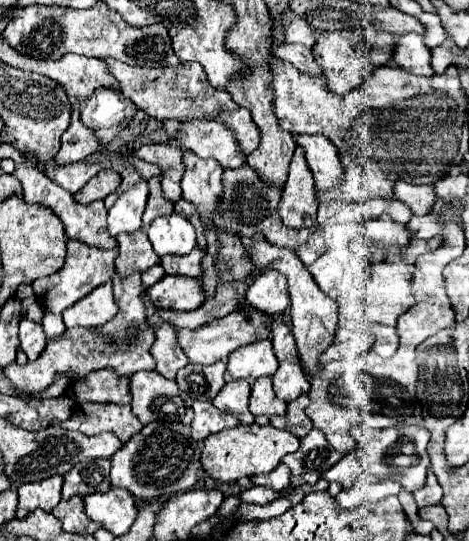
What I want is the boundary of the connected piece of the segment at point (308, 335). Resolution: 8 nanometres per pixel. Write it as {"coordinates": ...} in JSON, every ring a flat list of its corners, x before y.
{"coordinates":[[255,235,251,239,243,241,247,249,255,249,255,267,257,265,271,265,279,273,283,273,289,281,289,293,291,293,291,323,293,323,293,337,297,341,297,351,301,357,301,365,307,371,309,377,317,377,323,369,319,357,321,353,333,343,335,331,337,331,337,303,327,297,319,285,313,281,307,267,301,263,295,253,289,253,287,249,279,249,269,245,261,235]]}

